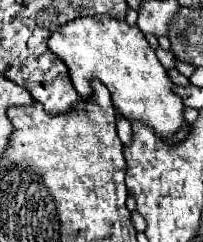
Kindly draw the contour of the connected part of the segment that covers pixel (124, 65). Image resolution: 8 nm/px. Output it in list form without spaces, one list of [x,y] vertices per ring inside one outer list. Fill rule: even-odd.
[[[80,17],[72,23],[66,23],[52,41],[48,41],[50,51],[64,59],[70,69],[72,85],[76,87],[82,99],[92,97],[92,77],[100,79],[110,95],[116,111],[130,121],[140,121],[150,127],[160,139],[174,135],[184,121],[184,103],[172,91],[174,83],[168,77],[168,71],[158,61],[156,53],[148,45],[144,33],[138,27],[130,27],[126,21],[112,17]]]

